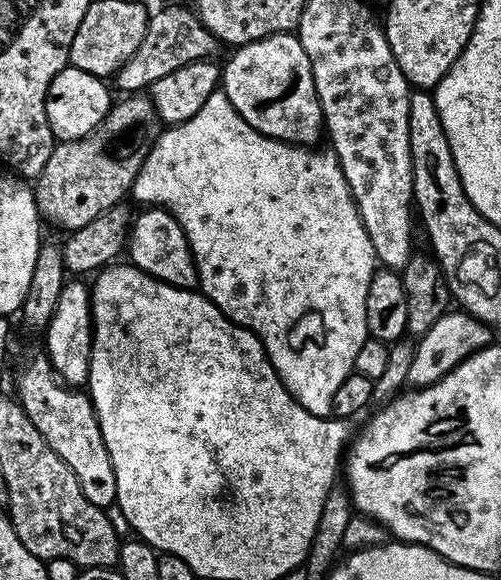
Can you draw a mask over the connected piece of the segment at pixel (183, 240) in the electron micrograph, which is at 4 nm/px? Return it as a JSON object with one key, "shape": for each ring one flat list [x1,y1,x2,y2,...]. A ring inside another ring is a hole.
{"shape":[[149,206,141,210,138,216,136,213,132,217,127,237,127,256,134,268,143,270,148,276,153,276,164,284,190,290,198,287,197,267,187,238,176,218,164,208]]}

